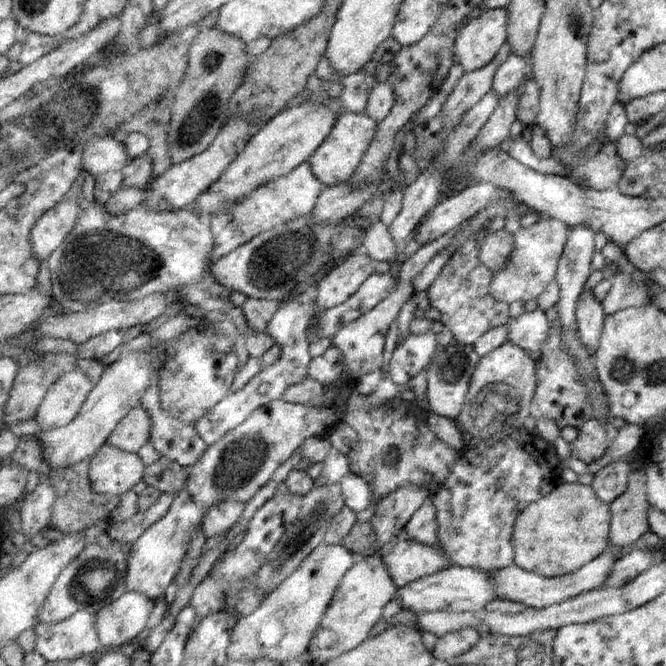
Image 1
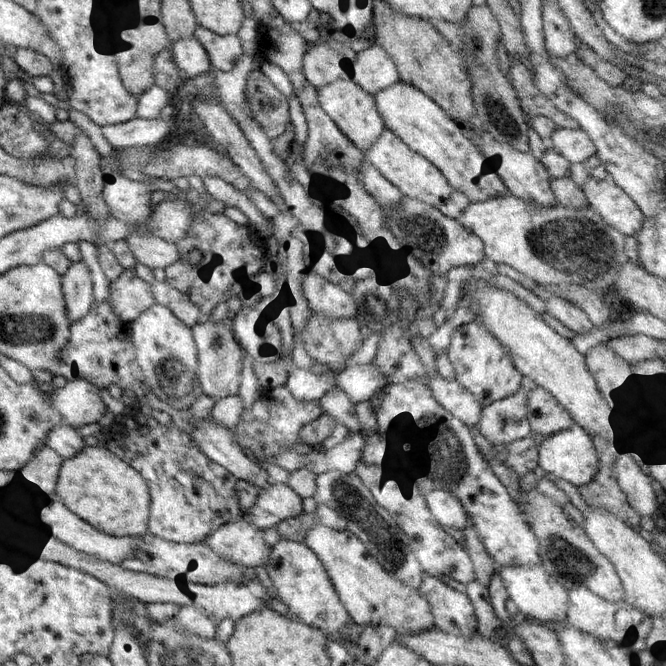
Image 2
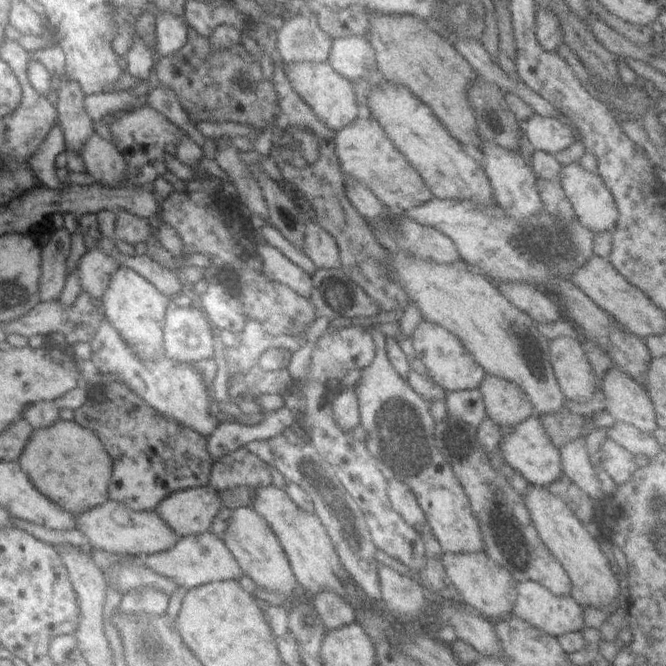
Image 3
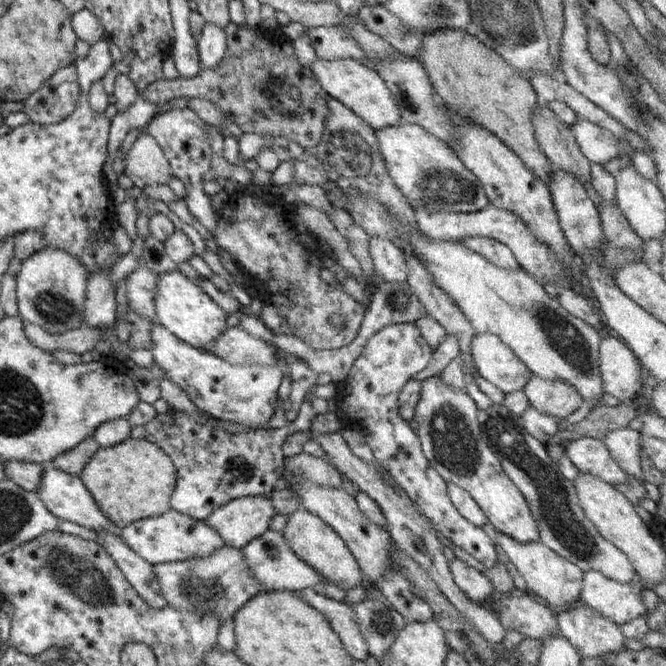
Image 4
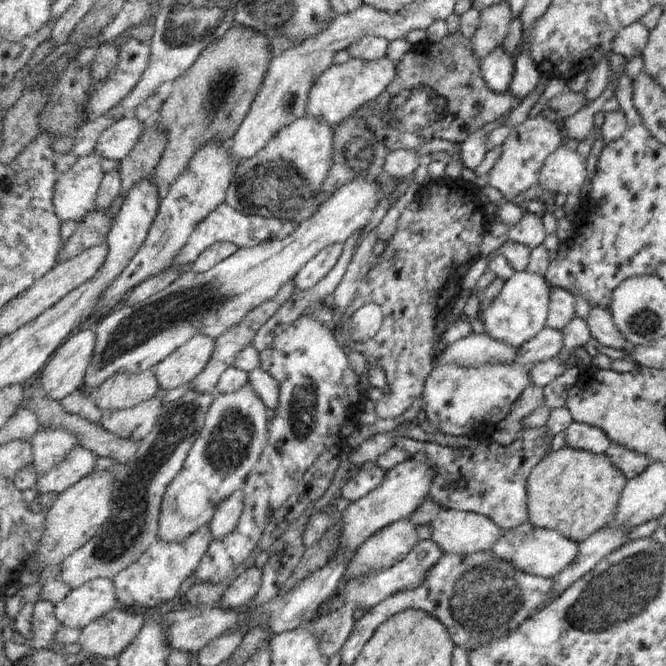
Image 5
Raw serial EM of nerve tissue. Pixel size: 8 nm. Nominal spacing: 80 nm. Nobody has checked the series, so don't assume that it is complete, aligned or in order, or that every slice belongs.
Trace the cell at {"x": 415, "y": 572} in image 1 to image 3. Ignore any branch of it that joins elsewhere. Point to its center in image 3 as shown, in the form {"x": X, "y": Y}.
{"x": 192, "y": 512}

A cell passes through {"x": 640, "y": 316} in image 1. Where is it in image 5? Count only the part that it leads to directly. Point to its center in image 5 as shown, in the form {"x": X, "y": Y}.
{"x": 644, "y": 311}

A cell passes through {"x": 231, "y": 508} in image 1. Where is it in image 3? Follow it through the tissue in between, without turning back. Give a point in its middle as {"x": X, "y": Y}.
{"x": 402, "y": 498}

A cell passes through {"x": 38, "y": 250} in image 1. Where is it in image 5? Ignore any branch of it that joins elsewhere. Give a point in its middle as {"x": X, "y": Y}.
{"x": 73, "y": 196}

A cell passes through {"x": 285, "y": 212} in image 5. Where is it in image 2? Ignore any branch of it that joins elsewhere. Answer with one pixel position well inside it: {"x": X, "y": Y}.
{"x": 414, "y": 176}

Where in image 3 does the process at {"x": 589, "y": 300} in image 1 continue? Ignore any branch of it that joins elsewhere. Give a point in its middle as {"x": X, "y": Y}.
{"x": 56, "y": 252}

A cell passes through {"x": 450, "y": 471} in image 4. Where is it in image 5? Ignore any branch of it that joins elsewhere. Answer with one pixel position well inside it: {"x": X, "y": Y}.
{"x": 235, "y": 427}

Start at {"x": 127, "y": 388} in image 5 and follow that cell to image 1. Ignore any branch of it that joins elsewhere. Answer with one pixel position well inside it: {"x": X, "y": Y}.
{"x": 131, "y": 433}

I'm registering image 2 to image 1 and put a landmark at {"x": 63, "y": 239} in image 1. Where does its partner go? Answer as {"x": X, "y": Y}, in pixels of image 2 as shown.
{"x": 620, "y": 226}

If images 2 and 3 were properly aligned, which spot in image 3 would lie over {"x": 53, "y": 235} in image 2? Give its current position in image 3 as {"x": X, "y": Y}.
{"x": 44, "y": 204}

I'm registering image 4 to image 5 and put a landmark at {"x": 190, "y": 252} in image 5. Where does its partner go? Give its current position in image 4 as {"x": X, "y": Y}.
{"x": 522, "y": 253}

